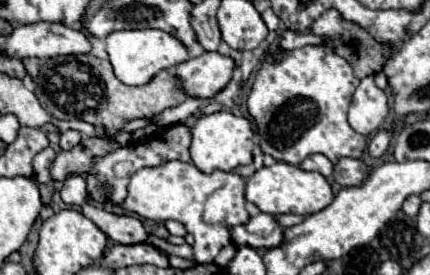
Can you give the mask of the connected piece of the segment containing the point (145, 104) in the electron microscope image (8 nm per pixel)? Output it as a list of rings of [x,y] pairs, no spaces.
[[[90,54],[44,58],[40,70],[42,72],[36,86],[42,88],[42,78],[44,78],[42,94],[46,98],[46,110],[52,116],[56,116],[58,120],[84,120],[94,126],[102,126],[106,138],[122,146],[132,140],[132,134],[122,130],[126,122],[134,118],[160,114],[166,108],[178,106],[186,98],[186,94],[178,88],[178,80],[174,80],[174,74],[168,70],[158,72],[144,86],[126,86],[114,76],[112,64],[108,60],[100,60]]]

